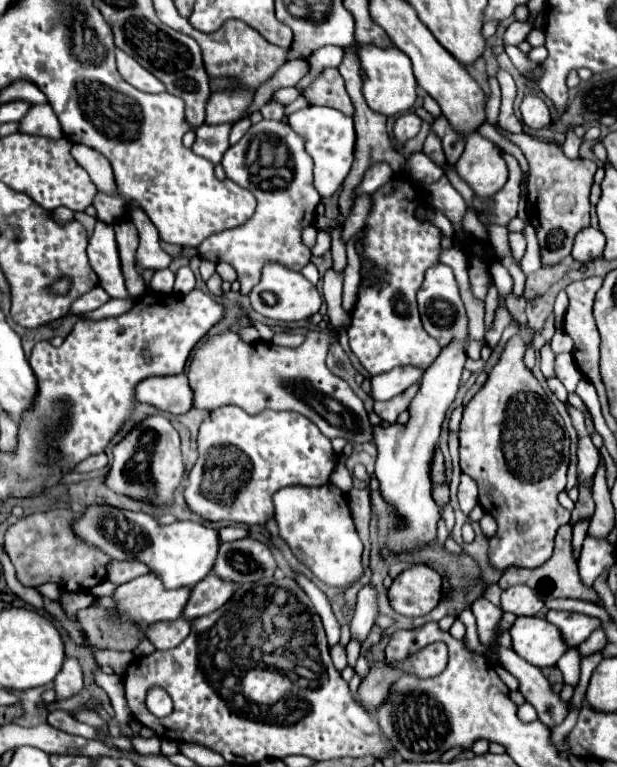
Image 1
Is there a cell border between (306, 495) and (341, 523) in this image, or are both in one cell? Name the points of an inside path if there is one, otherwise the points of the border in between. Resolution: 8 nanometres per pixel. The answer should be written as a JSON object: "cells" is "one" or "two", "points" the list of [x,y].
{"cells":"one","points":[[321,521]]}

